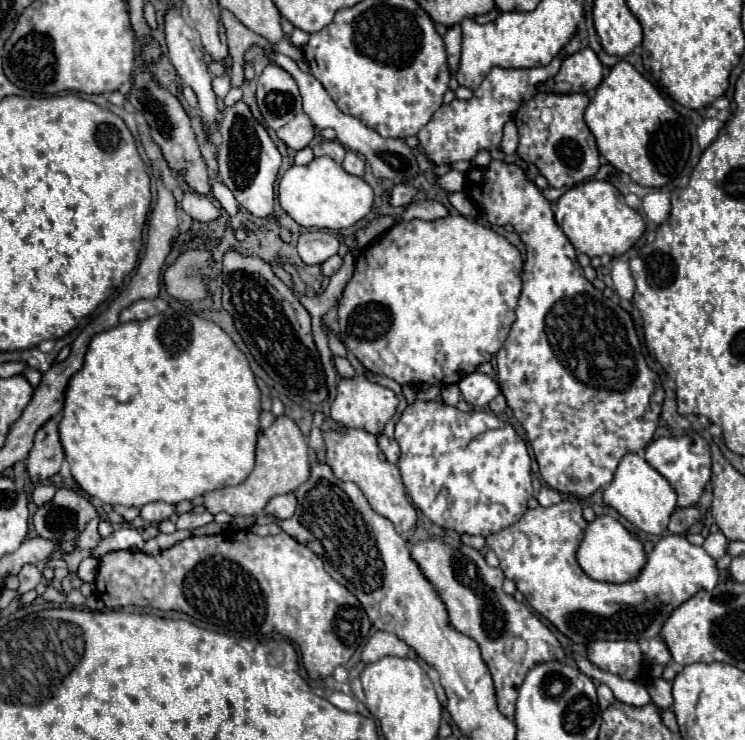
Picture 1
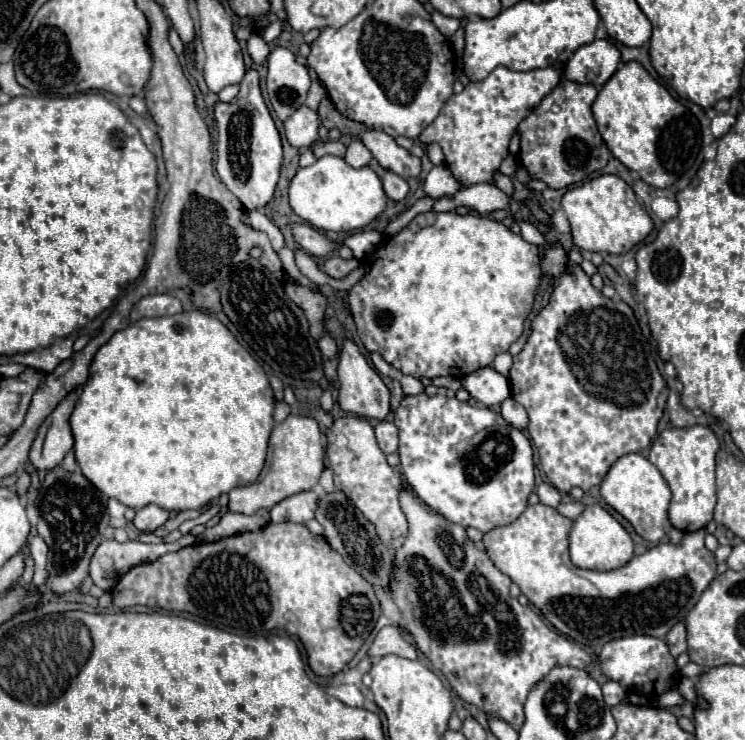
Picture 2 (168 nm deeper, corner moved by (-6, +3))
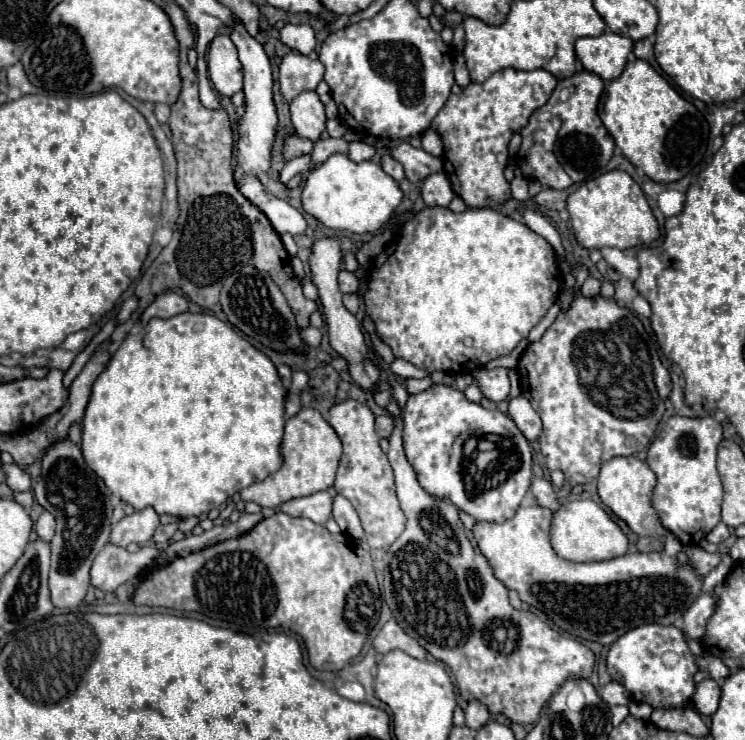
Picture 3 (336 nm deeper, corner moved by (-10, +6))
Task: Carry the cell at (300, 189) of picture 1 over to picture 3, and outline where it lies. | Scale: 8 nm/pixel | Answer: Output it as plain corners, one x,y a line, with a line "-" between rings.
332,155
322,165
314,167
304,181
302,205
326,227
350,233
376,233
390,223
394,209
402,201
398,183
372,161
354,163
346,155

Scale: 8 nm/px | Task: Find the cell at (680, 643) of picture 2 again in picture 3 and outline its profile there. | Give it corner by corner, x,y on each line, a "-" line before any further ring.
704,593
684,615
684,633
688,639
702,639
706,633
706,623
714,615
718,597
714,593

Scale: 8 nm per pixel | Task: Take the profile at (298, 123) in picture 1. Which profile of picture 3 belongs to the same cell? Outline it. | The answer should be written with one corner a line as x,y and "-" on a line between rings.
304,91
290,103
292,125
300,137
310,141
318,141
322,131
326,129
324,105
316,91

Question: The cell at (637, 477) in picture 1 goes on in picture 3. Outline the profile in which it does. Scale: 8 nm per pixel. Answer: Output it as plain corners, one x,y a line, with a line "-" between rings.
614,457
612,461
602,465
598,475
600,501
640,537
668,535
668,531
658,521
658,513
650,505
650,495
654,485
656,485
656,475
652,473
652,469
648,469
644,461
636,457

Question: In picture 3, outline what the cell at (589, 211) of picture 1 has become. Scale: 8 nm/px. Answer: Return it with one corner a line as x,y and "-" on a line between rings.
608,171
596,179
584,181
568,197
568,213
578,243
586,249
628,249
650,245
660,235
660,227
640,185
626,171

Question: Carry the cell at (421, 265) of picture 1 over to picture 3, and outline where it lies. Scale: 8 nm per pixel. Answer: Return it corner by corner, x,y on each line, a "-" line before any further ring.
426,207
400,227
394,241
374,261
374,267
372,267
370,279
368,279
368,293
364,295
364,307
366,307
366,313
374,321
378,335
382,337
382,341
386,345
392,347
396,357
402,357
402,359
410,361
412,365
416,365
418,369
424,369
428,373
432,373
432,371
446,371
450,375
472,373
478,367
484,367
492,359
510,355
514,351
514,347
522,339
528,337
530,329
534,325
538,325
540,319
544,319
548,309
556,303
556,295
560,295
560,291
562,291
562,283
560,283
562,275
560,275
560,269
556,267
556,263
558,263
558,259
554,255
554,249
550,247
550,243
544,237
534,233
528,225
514,221
494,209
467,208
462,213
454,213
448,207

